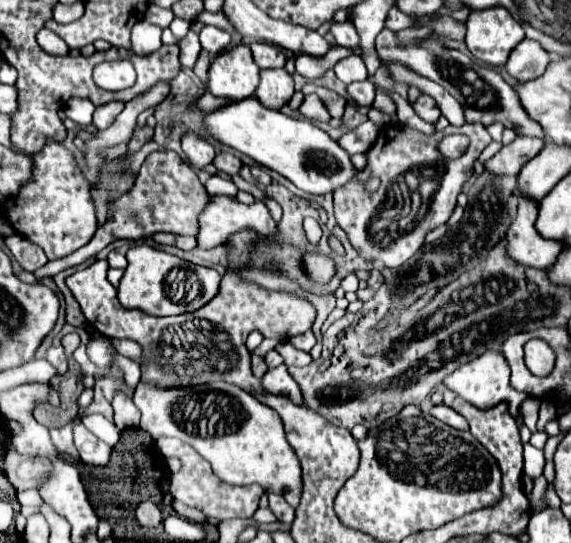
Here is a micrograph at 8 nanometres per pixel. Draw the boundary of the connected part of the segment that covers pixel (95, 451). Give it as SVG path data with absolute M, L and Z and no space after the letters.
M74 422L72 430L74 430L74 444L80 452L82 462L94 464L94 466L108 464L108 460L110 460L110 446L108 444L102 444L92 432L88 432L84 428L82 422Z

